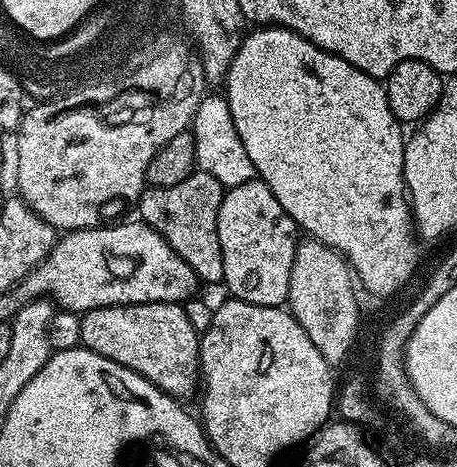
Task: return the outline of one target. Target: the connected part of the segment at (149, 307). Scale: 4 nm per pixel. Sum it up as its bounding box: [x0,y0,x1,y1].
[80,302,201,399]

